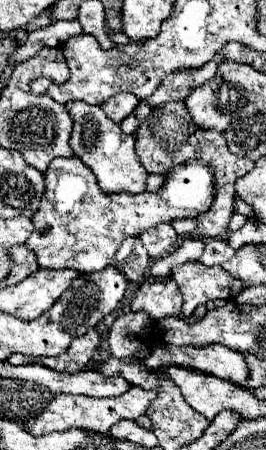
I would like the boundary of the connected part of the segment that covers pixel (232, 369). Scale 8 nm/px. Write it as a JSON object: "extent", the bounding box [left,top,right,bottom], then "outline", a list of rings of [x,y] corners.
{"extent":[144,343,248,385],"outline":[[[156,343],[152,347],[150,357],[144,359],[146,369],[158,369],[160,365],[168,363],[186,365],[220,379],[232,379],[236,385],[244,385],[244,381],[248,379],[248,365],[244,357],[232,349],[224,349],[224,345],[176,347]]]}

